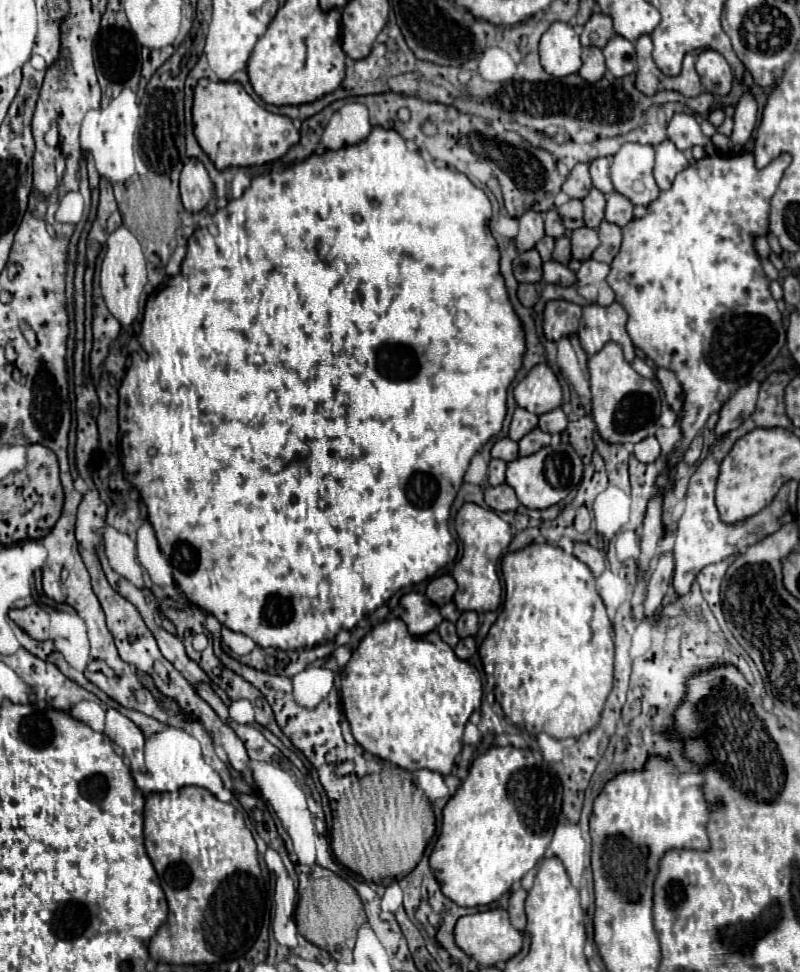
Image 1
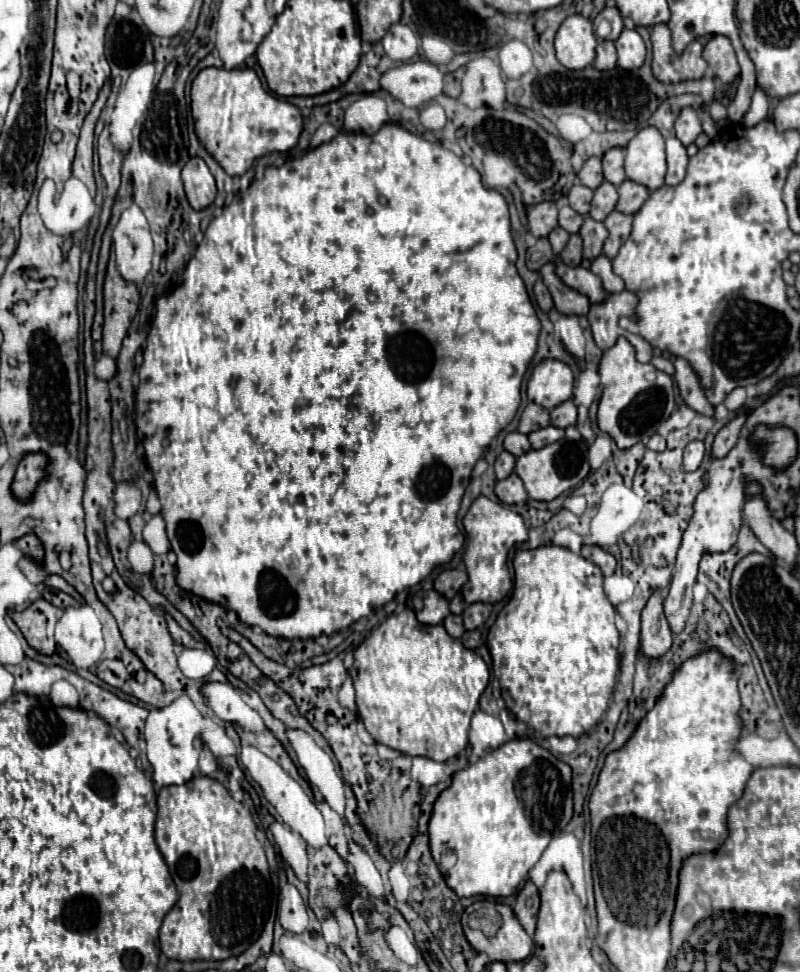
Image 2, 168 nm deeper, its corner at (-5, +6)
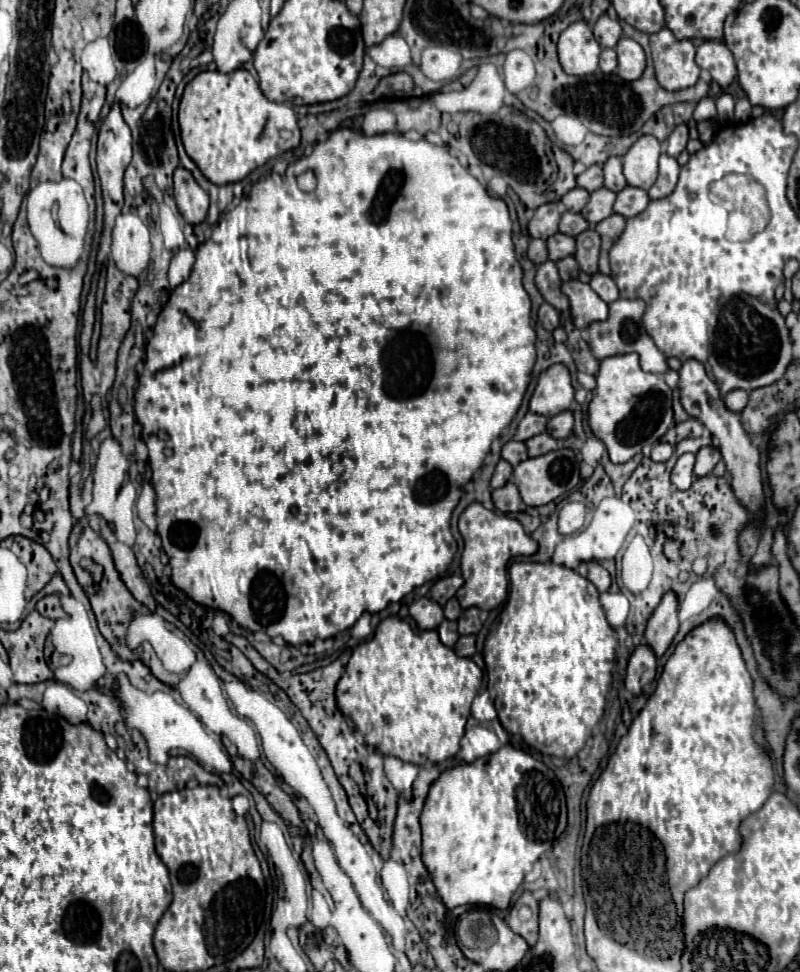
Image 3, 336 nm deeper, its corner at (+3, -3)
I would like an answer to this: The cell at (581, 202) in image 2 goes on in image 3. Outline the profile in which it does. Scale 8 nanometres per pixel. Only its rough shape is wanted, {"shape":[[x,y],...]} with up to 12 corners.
{"shape":[[584,188],[564,194],[562,204],[570,212],[582,212],[590,194]]}

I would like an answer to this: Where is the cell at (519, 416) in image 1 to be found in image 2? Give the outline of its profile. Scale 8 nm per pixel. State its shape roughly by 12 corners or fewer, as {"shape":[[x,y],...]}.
{"shape":[[528,403],[518,431],[532,433],[550,425],[548,409]]}

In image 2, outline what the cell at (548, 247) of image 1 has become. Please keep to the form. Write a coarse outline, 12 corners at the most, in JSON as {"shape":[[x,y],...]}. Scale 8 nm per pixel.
{"shape":[[560,227],[548,235],[554,255],[564,249],[570,233]]}

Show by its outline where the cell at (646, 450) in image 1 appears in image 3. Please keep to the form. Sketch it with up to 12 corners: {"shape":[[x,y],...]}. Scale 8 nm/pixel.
{"shape":[[656,442],[650,458],[666,462],[674,452],[672,444]]}

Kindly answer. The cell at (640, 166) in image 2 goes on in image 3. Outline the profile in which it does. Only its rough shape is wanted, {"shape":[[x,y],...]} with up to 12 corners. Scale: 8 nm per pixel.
{"shape":[[640,136],[622,156],[628,186],[650,190],[660,142]]}

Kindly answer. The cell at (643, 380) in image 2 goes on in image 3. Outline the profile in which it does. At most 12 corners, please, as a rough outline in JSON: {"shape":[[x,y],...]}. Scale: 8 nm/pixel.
{"shape":[[638,354],[608,356],[588,424],[614,464],[658,442],[672,390]]}

